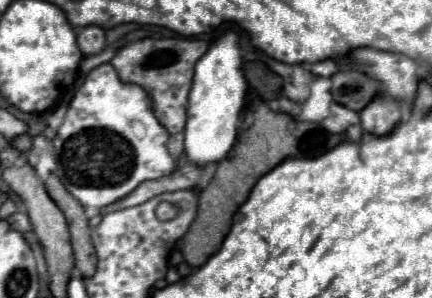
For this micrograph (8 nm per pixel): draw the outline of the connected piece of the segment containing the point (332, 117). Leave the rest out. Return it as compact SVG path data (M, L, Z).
M331 104L331 112L329 116L323 120L323 128L331 134L343 134L349 126L359 124L359 114L355 114L353 110L347 110L345 106L339 104Z

